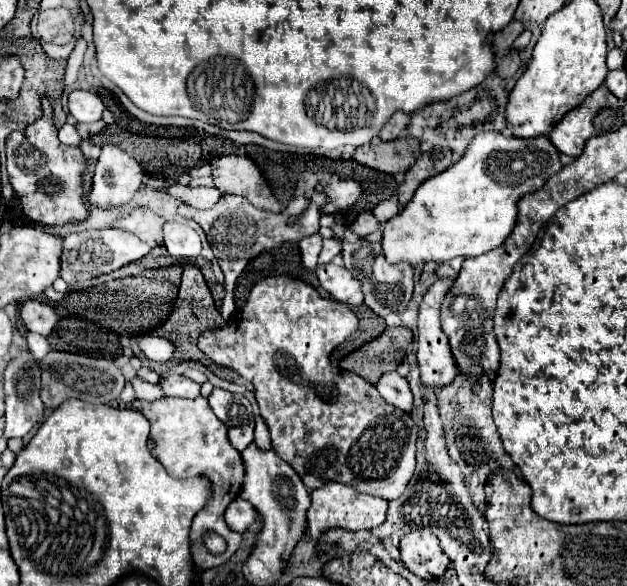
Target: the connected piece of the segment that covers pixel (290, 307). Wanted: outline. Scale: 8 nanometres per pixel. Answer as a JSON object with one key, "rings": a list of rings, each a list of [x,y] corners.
{"rings":[[[265,276],[265,278],[261,278],[259,282],[253,284],[253,288],[251,288],[251,292],[249,292],[249,296],[247,296],[247,304],[245,304],[239,312],[235,312],[233,318],[229,318],[227,322],[229,322],[229,324],[225,324],[223,328],[203,332],[203,334],[199,336],[199,350],[201,350],[203,354],[207,354],[209,360],[213,360],[213,362],[217,362],[217,364],[221,364],[221,366],[233,368],[235,372],[239,372],[243,378],[247,378],[247,380],[255,386],[255,396],[257,396],[257,404],[259,404],[259,410],[261,410],[261,418],[263,418],[265,424],[269,426],[273,452],[275,452],[281,460],[289,462],[289,466],[293,466],[293,470],[301,476],[303,484],[305,484],[309,490],[315,490],[315,488],[319,488],[319,486],[323,486],[323,484],[327,484],[327,482],[343,482],[343,484],[349,484],[349,486],[357,488],[359,492],[373,494],[373,496],[381,496],[381,498],[385,498],[385,500],[395,500],[395,498],[399,498],[399,496],[403,494],[403,490],[405,490],[409,478],[413,476],[413,470],[415,470],[415,440],[417,440],[417,426],[415,426],[413,418],[411,418],[407,412],[403,412],[403,410],[399,410],[399,408],[387,404],[387,402],[381,398],[381,394],[377,392],[377,388],[375,388],[373,384],[365,382],[361,376],[349,374],[349,372],[345,372],[345,370],[341,370],[341,368],[335,368],[335,366],[329,362],[329,356],[331,356],[331,352],[335,350],[335,344],[345,342],[345,340],[357,330],[359,320],[357,320],[355,312],[353,312],[349,306],[345,306],[345,304],[341,304],[341,302],[337,302],[337,300],[331,300],[331,298],[321,296],[313,286],[309,286],[307,282],[303,282],[303,280],[299,280],[299,278],[293,278],[293,276]]]}

